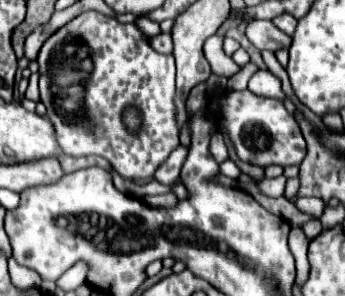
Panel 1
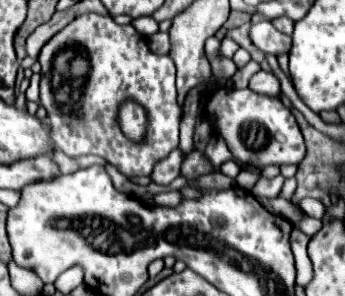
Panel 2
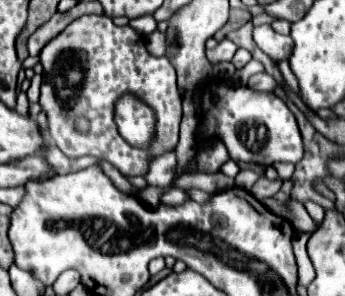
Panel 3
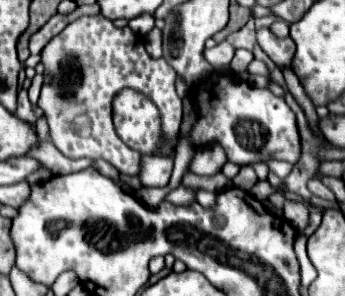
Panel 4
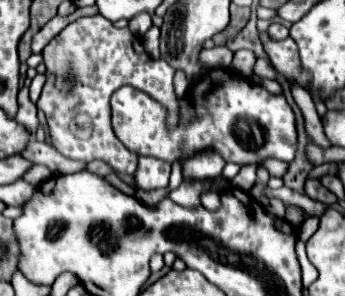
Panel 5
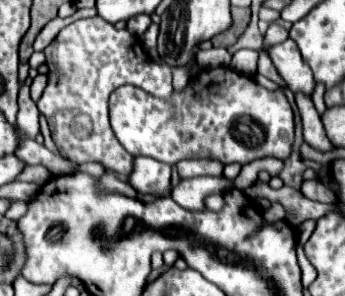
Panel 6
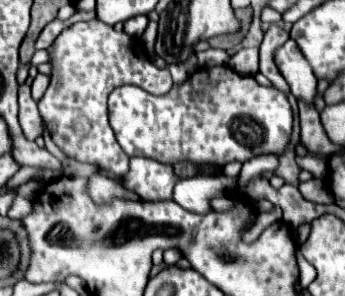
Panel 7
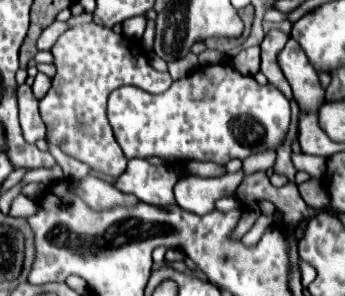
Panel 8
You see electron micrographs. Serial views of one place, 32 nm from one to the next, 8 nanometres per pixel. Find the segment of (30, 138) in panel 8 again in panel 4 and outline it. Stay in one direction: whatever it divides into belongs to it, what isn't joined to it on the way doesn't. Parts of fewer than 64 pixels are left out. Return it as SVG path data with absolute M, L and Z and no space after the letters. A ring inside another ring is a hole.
M20 90L20 92L18 92L18 108L16 108L16 114L22 116L22 120L28 120L30 124L36 122L36 116L34 116L34 112L32 112L32 104L30 104L30 100L28 100L26 90Z

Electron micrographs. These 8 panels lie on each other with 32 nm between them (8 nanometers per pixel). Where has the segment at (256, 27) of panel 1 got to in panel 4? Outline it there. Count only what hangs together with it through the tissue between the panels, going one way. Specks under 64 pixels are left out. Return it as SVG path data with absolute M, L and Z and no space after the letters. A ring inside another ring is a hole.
M258 28L256 30L256 40L258 40L258 46L274 60L276 66L284 66L284 64L292 64L292 56L294 56L294 40L290 36L286 38L280 38L276 36L270 28Z

